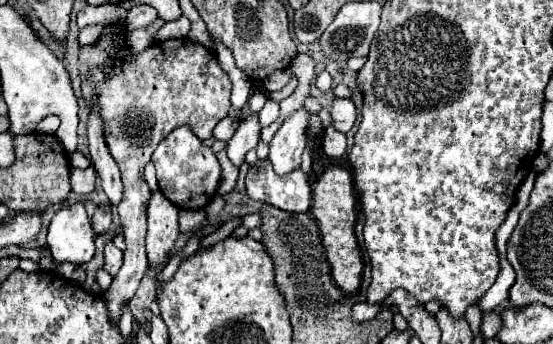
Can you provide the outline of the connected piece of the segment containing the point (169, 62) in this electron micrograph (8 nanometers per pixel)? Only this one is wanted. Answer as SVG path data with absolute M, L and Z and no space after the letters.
M188 38L156 42L150 48L146 48L140 56L136 56L134 62L130 62L128 50L120 50L120 54L110 58L108 54L102 54L102 50L96 44L92 44L86 46L80 56L82 76L84 66L92 62L116 64L116 70L112 70L112 78L106 82L106 86L100 86L96 94L102 108L100 114L106 124L104 138L110 148L110 154L114 156L120 168L124 184L122 202L116 210L120 216L120 224L124 228L128 248L124 250L124 264L112 280L112 292L106 292L104 296L110 316L118 324L120 306L124 304L124 300L130 300L134 296L140 278L148 268L144 238L150 188L144 180L144 166L150 162L156 146L164 140L164 136L182 124L190 126L200 140L212 138L214 126L228 116L232 84L228 80L228 74L220 68L216 56L210 50L204 50L204 46L188 42Z

